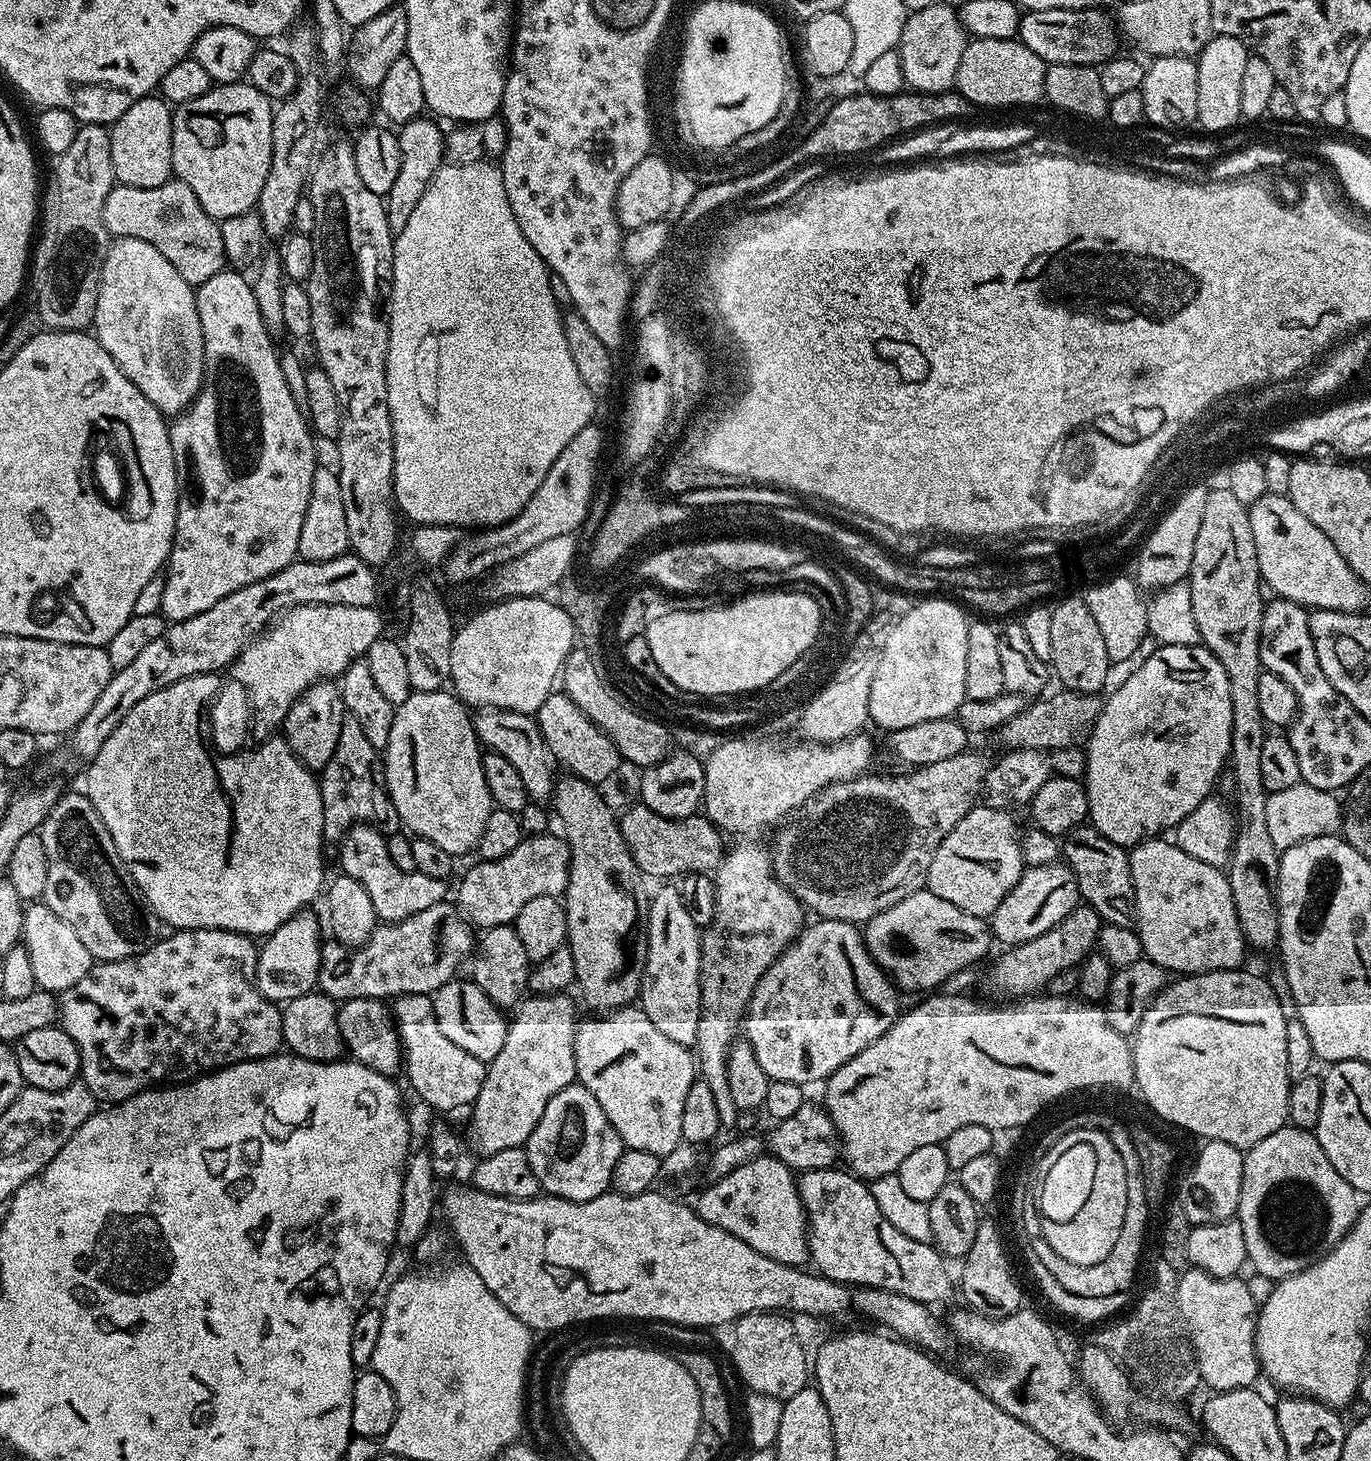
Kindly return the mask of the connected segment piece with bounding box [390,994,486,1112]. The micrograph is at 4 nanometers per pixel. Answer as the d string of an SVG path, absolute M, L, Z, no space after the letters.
M406 994L395 997L391 1005L390 1015L396 1025L396 1033L400 1035L400 1046L404 1050L403 1071L408 1071L408 1084L429 1104L440 1112L452 1112L455 1108L467 1109L478 1098L478 1090L482 1090L485 1061L474 1058L474 1054L466 1054L462 1046L450 1042L446 1034L442 1034L442 1026L438 1026L438 1018L434 1014L432 996L422 994Z

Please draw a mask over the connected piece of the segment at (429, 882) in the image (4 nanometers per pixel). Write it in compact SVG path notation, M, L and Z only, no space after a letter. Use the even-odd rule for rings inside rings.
M355 824L349 832L345 832L339 841L340 868L345 876L362 882L366 894L370 894L370 902L376 911L377 921L397 924L400 920L410 918L427 910L429 906L445 903L448 884L438 878L430 878L421 872L398 870L390 858L388 842L383 832L373 828L371 824Z

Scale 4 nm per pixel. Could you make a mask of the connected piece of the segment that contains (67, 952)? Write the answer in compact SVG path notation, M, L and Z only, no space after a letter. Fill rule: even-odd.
M43 902L29 903L24 909L22 947L30 954L30 967L34 970L37 989L53 994L65 992L70 986L74 986L74 982L86 978L94 963L90 950L82 946L82 938L78 938L71 926L67 922L62 922L62 918L58 918L58 914L54 914L54 910L47 908Z

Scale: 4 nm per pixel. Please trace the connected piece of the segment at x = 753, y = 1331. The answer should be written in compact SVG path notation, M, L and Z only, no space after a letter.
M779 1311L751 1312L745 1316L739 1316L731 1325L732 1331L732 1364L740 1375L740 1380L745 1384L748 1392L758 1394L770 1394L770 1398L778 1398L786 1401L794 1398L798 1390L809 1387L810 1384L810 1356L804 1353L804 1344L796 1333L796 1328L791 1324L787 1315Z

